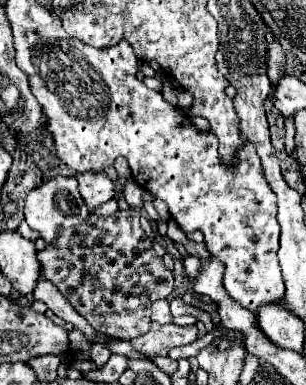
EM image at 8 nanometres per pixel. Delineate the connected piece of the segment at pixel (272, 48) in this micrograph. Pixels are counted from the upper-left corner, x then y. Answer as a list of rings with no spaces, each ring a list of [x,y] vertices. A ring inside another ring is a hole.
[[[271,39],[271,43],[267,45],[269,49],[269,79],[273,85],[279,83],[279,79],[285,75],[285,53],[281,49],[281,45],[277,43],[277,39]]]

